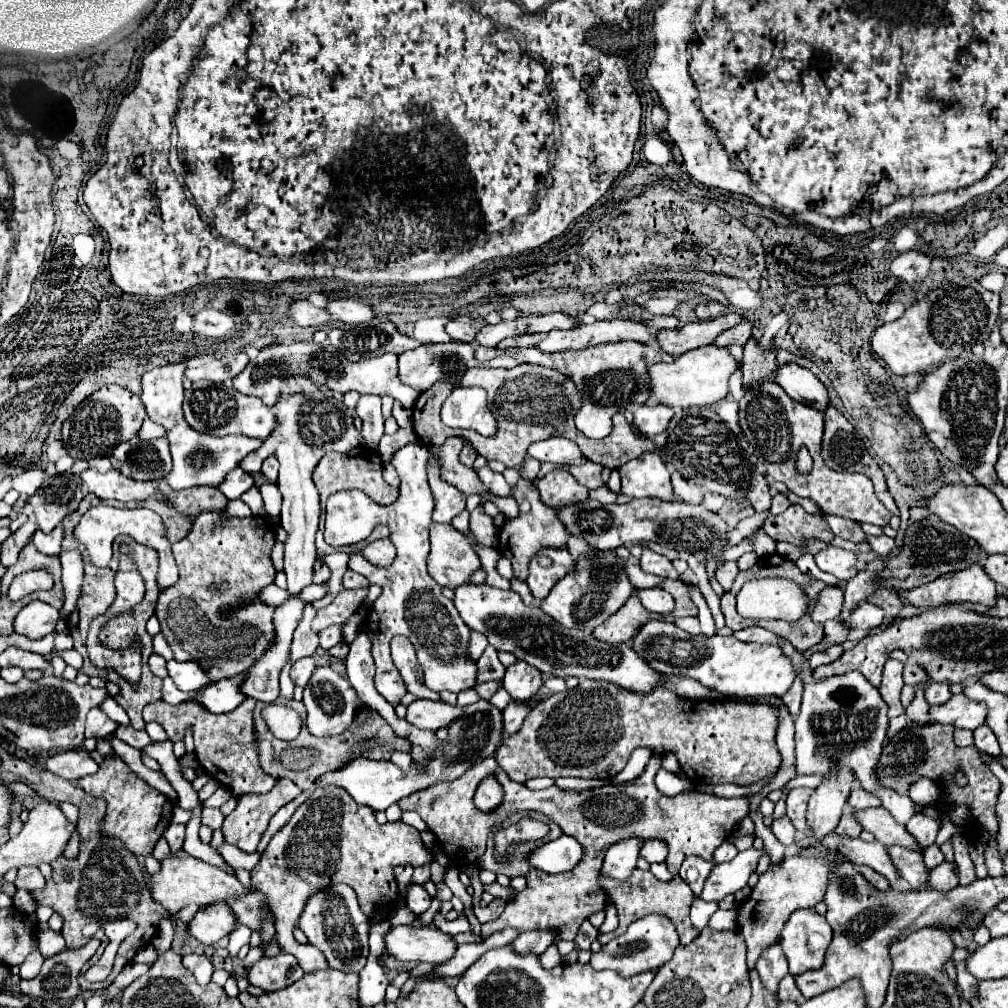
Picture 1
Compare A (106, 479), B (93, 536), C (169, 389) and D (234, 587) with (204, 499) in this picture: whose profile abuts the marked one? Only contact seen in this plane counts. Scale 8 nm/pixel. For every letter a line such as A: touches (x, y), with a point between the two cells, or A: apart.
A: touches (154, 497)
B: touches (159, 517)
C: touches (188, 487)
D: touches (197, 517)

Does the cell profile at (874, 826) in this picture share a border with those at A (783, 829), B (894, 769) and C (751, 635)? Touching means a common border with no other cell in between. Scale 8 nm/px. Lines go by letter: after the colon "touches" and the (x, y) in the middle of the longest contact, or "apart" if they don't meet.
A: apart
B: apart
C: touches (892, 815)

